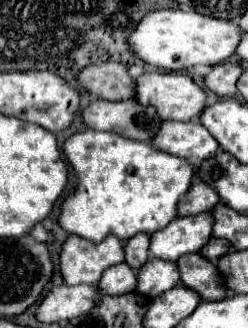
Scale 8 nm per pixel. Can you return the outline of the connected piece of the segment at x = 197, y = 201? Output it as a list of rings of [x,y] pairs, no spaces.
[[[197,182],[191,186],[191,190],[181,198],[179,202],[179,216],[193,216],[203,210],[211,210],[219,204],[217,192],[211,186],[205,186],[205,182]]]

